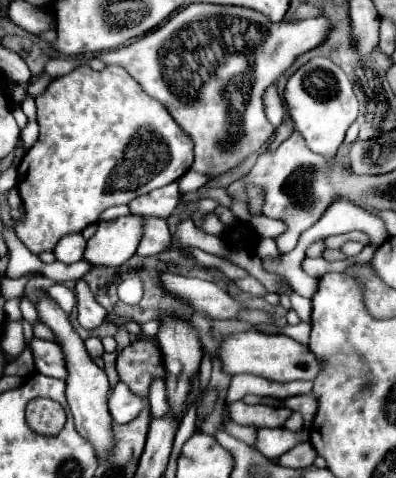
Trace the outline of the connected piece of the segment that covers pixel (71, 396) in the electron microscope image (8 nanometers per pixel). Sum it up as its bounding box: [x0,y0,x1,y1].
[35,291,113,459]

